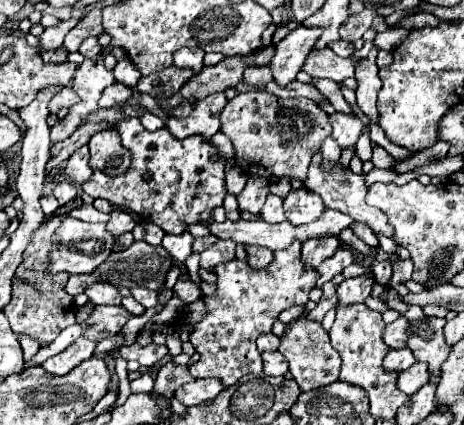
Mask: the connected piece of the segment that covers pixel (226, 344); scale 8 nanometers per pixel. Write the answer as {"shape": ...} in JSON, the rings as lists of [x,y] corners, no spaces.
{"shape":[[[295,241],[291,247],[283,251],[275,251],[275,259],[265,269],[253,269],[247,261],[227,261],[215,267],[217,275],[217,293],[205,295],[207,315],[199,325],[195,325],[189,341],[201,355],[197,365],[191,365],[191,375],[195,379],[215,377],[231,387],[239,381],[239,377],[247,373],[263,373],[263,359],[257,351],[257,337],[263,333],[271,333],[277,315],[289,307],[305,305],[309,301],[309,291],[315,287],[319,273],[315,269],[307,269],[301,263],[301,243]]]}

